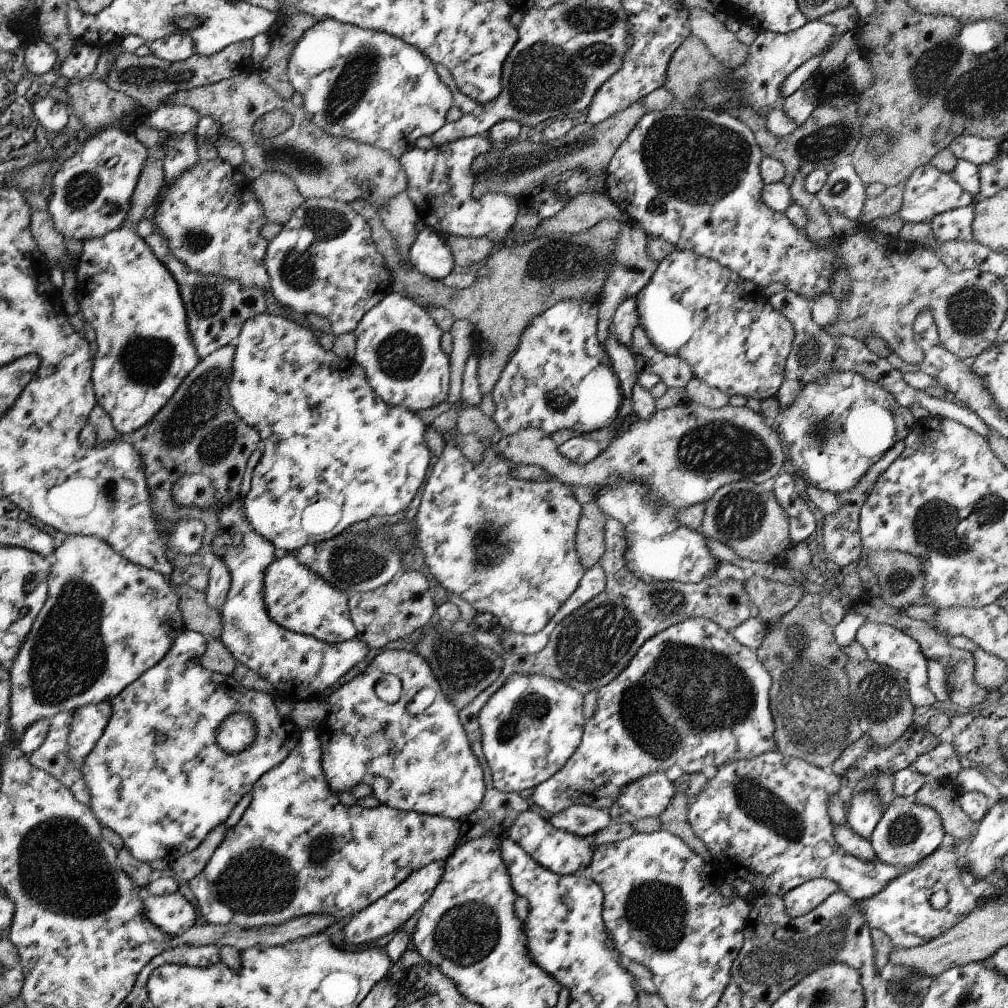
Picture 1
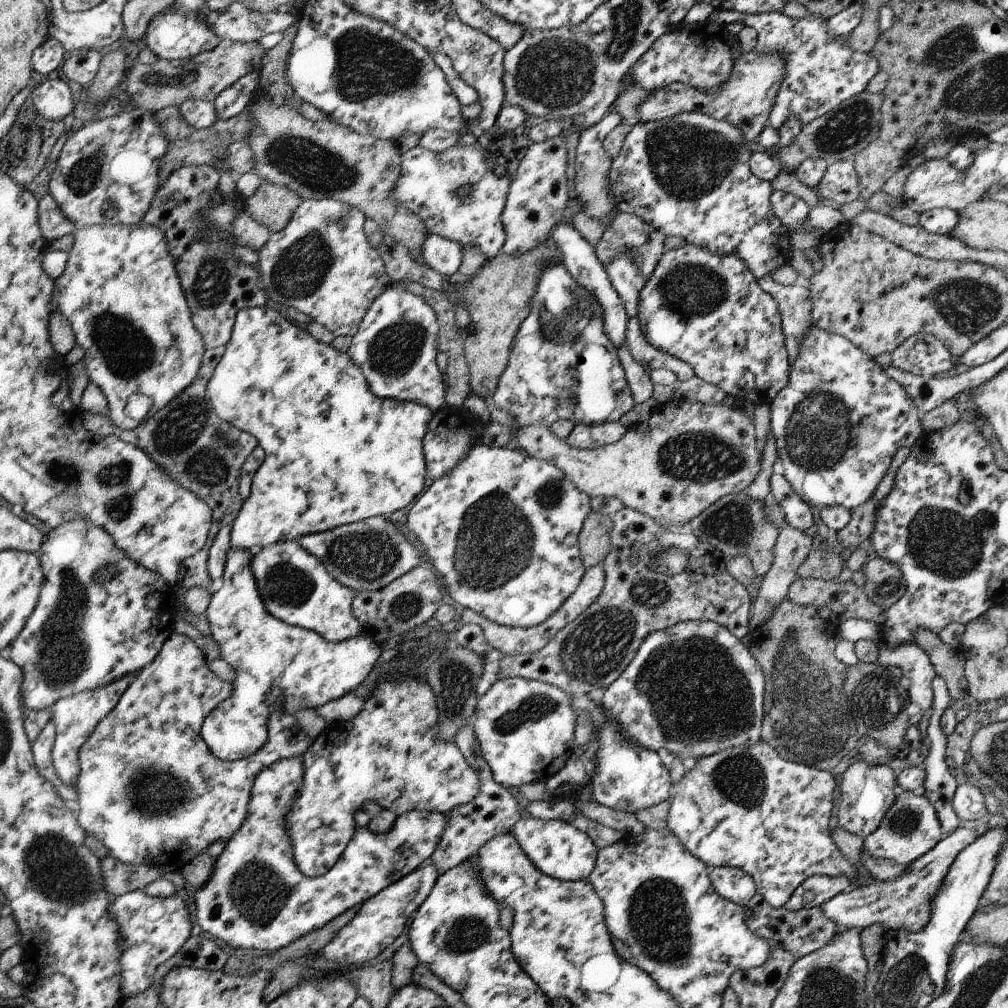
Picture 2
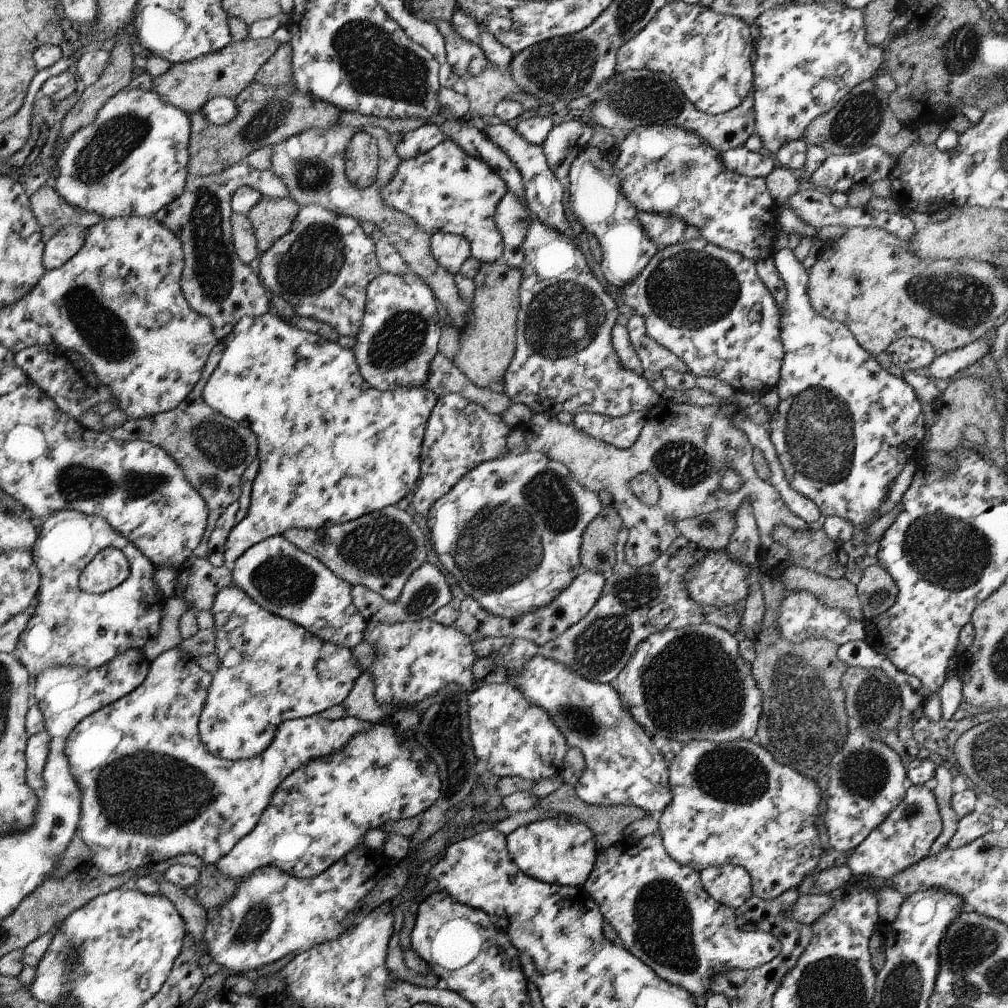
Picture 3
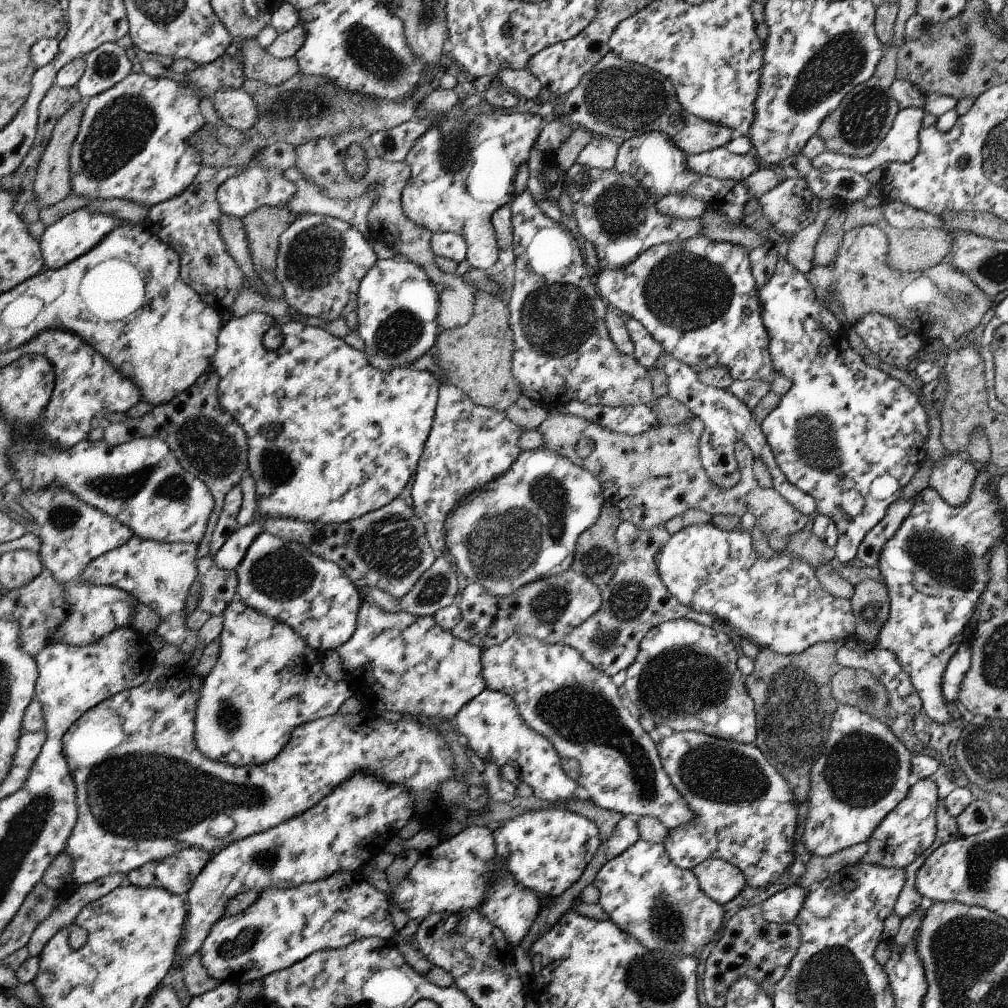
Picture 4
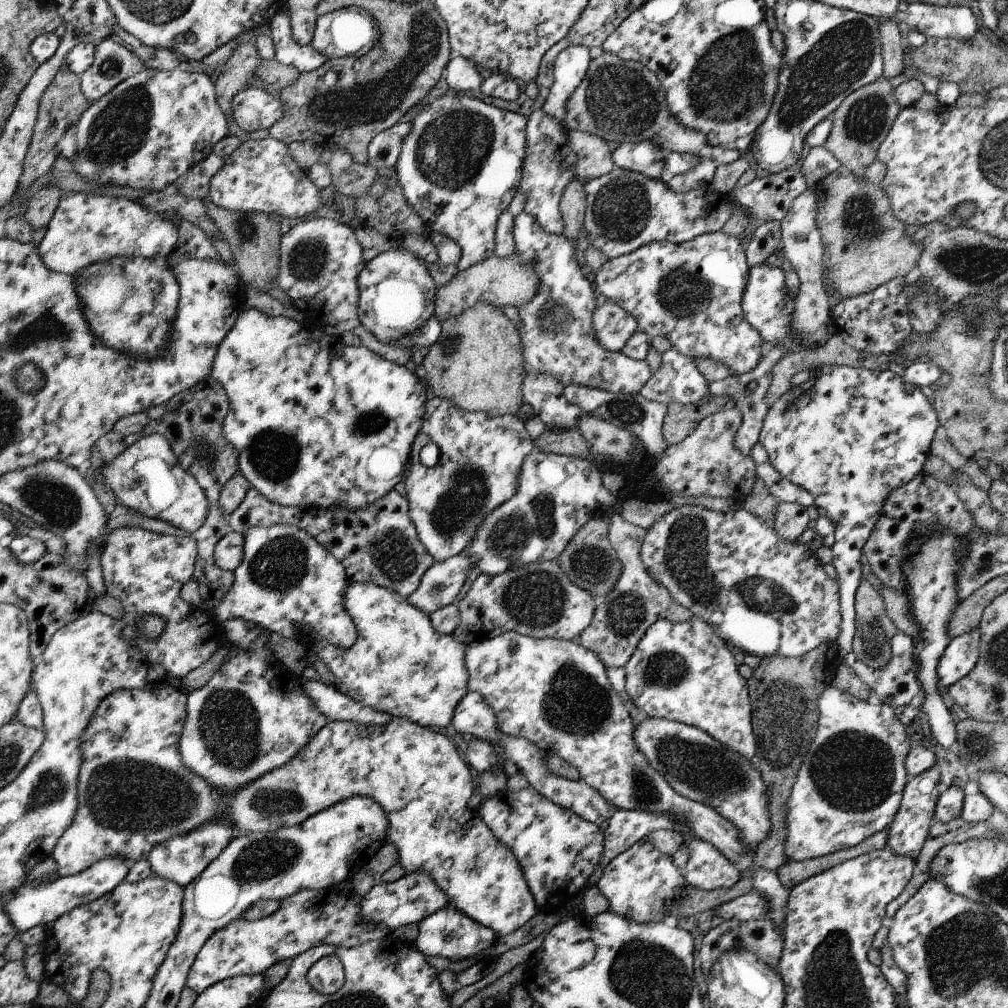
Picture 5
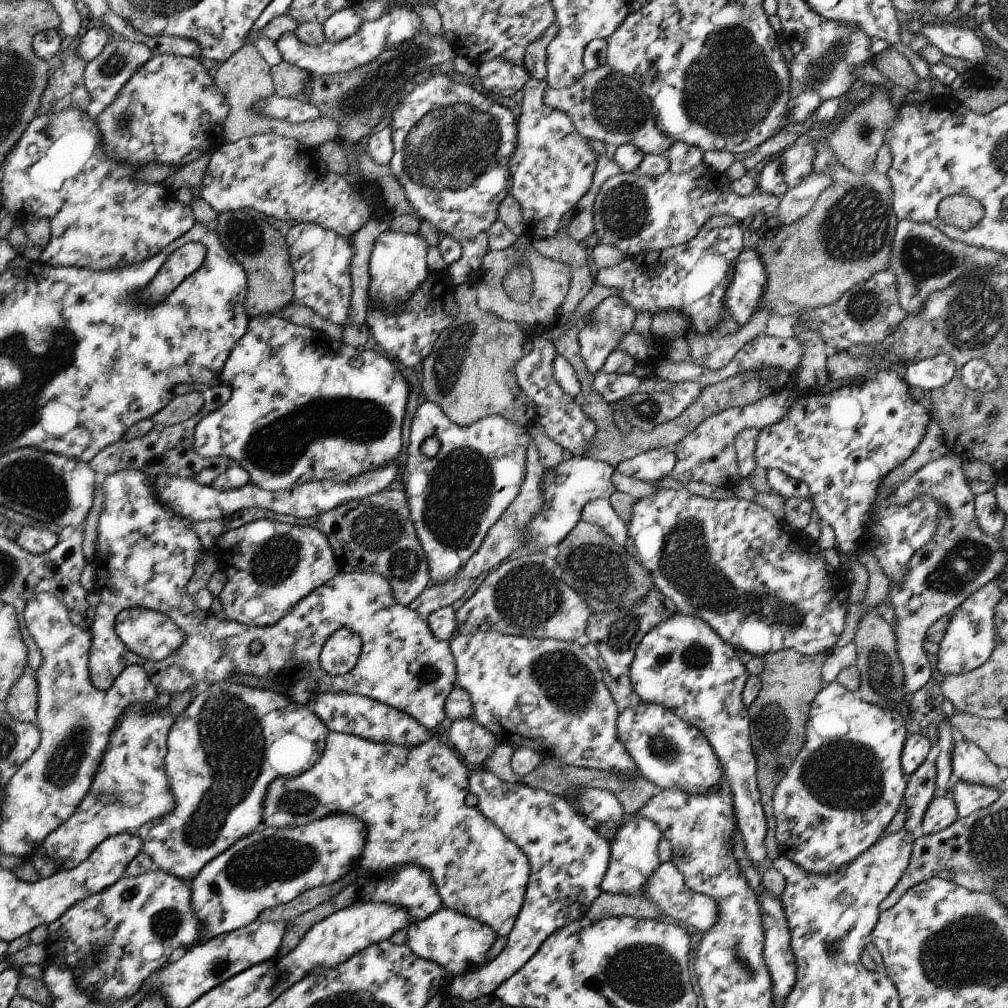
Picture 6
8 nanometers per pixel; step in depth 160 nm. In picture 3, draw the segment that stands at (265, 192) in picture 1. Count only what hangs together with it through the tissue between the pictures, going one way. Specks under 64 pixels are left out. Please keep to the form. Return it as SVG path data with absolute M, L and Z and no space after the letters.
M263 196L247 218L255 231L256 248L260 254L270 250L280 241L296 222L298 204L292 198L272 198Z

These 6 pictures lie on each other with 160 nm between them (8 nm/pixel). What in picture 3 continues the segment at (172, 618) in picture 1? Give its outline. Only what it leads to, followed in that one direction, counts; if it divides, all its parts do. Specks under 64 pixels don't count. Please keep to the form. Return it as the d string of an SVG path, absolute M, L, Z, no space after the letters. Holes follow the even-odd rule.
M60 510L44 520L41 538L32 550L43 573L43 584L38 599L38 612L34 614L29 628L22 634L18 657L30 668L35 680L44 670L58 666L88 666L102 668L110 665L118 654L138 648L143 650L146 642L158 636L160 618L165 600L154 579L154 565L138 550L132 538L126 538L112 523L97 515L88 515L78 510ZM115 547L125 551L132 562L133 574L125 584L108 593L89 593L81 587L81 577L89 565L105 549Z

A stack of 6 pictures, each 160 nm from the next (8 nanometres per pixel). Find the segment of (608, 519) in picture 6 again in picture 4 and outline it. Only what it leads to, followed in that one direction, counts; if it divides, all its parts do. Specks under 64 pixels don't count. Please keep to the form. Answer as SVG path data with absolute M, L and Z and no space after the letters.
M624 521L617 532L621 564L609 582L610 586L603 588L602 594L606 596L601 609L572 630L562 644L574 647L595 668L613 677L634 662L640 641L651 628L674 619L691 620L709 627L718 624L720 620L713 614L699 613L682 604L670 594L661 578L657 569L657 554L668 544L670 537L671 534L665 527L658 526L645 531L634 523Z

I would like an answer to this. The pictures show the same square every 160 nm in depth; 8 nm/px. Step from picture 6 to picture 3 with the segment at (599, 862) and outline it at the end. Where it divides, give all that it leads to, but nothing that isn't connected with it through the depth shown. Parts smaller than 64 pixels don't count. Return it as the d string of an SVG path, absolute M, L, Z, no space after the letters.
M563 817L547 818L516 828L506 836L513 862L530 878L550 885L582 888L596 868L598 846L592 828L586 823Z

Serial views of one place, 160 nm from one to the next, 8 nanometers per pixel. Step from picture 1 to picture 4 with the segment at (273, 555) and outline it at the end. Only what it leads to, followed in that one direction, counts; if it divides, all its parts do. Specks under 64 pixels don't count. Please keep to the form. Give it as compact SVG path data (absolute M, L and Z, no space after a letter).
M238 598L229 602L222 615L217 661L204 677L204 688L197 704L197 747L210 760L238 766L262 765L280 754L294 729L305 722L335 715L344 700L353 696L352 687L344 681L332 681L322 670L324 654L300 638L285 622L265 615Z

